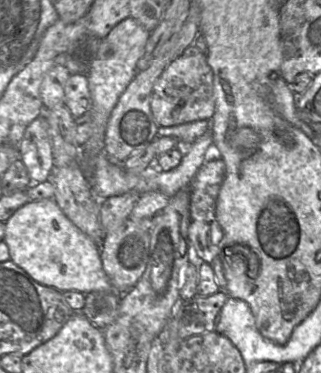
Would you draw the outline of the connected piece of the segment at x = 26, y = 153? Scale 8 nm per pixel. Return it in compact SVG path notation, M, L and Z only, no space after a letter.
M38 117L27 126L18 149L32 183L50 180L54 159L48 123L44 117Z

